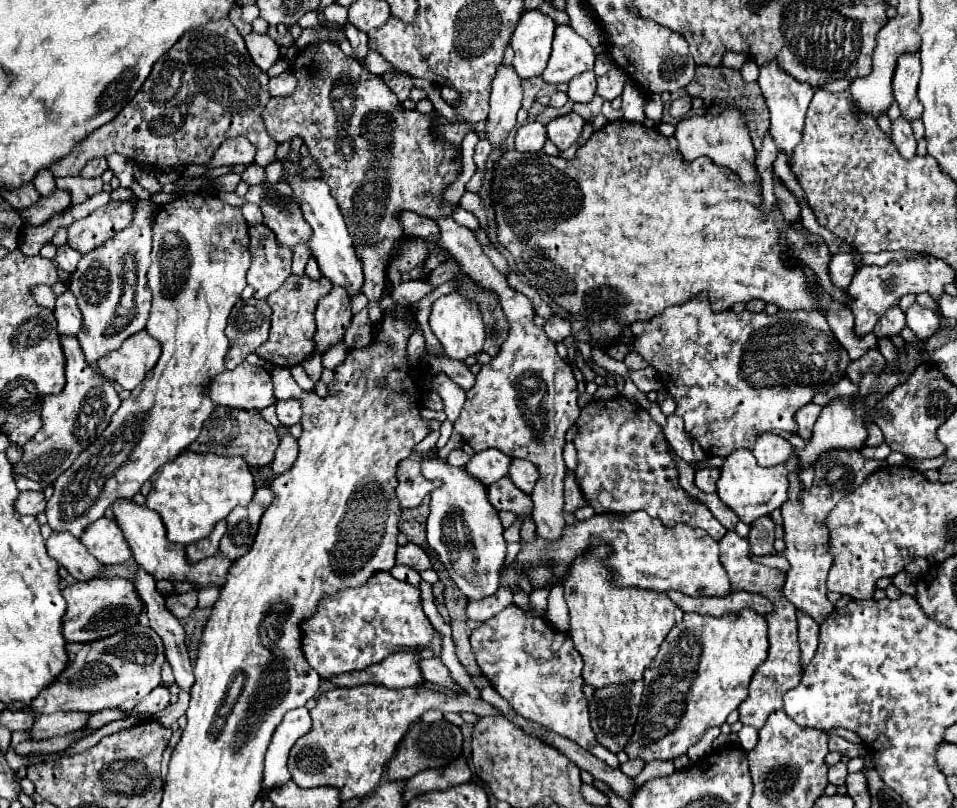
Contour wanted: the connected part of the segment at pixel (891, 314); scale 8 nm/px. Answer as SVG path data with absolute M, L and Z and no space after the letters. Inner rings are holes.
M893 307L893 309L889 309L883 317L881 317L881 321L877 321L877 325L875 325L875 335L879 337L879 339L883 339L883 337L887 337L887 339L891 339L891 337L895 337L895 335L901 335L901 331L903 331L903 327L907 325L907 321L905 321L905 313L899 309L899 307Z

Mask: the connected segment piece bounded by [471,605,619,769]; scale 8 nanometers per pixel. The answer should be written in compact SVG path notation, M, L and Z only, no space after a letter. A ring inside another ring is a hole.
M509 605L485 621L479 629L471 633L471 647L477 655L477 663L485 677L495 683L497 693L523 717L553 729L555 733L571 739L597 759L605 761L609 767L619 769L617 755L609 753L593 737L589 725L587 699L583 695L583 659L575 651L569 635L549 629L549 623L539 617L529 617L517 605Z

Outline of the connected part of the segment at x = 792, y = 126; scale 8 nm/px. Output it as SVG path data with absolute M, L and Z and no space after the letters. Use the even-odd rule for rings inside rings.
M775 61L761 67L757 83L759 83L759 87L763 91L763 97L767 101L767 107L771 111L771 129L769 131L771 131L777 147L791 157L795 145L801 141L801 127L803 127L803 121L805 121L809 101L813 97L813 87L811 85L801 85L797 79L789 77L787 73L781 73L781 69L777 69Z

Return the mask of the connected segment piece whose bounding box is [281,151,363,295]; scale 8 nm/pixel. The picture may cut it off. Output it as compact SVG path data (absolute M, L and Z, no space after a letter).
M291 151L287 155L287 159L283 159L281 163L283 163L283 169L285 169L285 179L293 187L293 193L295 193L295 197L297 197L301 209L303 209L303 217L313 229L313 237L311 237L309 245L311 245L313 257L319 263L321 273L333 285L345 285L349 295L355 295L363 285L363 269L361 269L359 257L357 257L357 253L353 249L353 243L351 243L351 237L347 233L347 225L343 221L343 215L339 211L339 207L337 207L337 201L333 201L325 181L321 181L321 179L303 179L303 177L297 175L301 169L295 165L295 155Z

